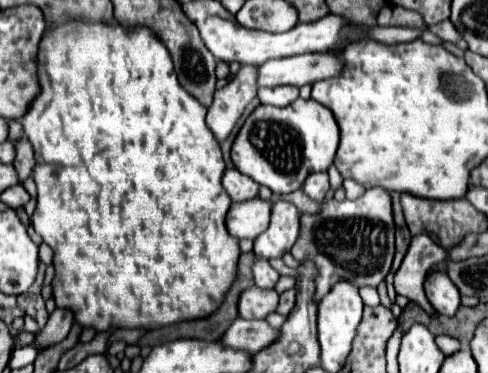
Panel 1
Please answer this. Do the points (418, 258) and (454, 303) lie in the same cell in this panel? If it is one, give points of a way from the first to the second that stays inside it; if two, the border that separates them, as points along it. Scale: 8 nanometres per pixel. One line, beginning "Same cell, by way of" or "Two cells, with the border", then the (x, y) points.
Two cells, with the border (429, 274), (429, 276), (426, 278), (426, 281), (424, 282), (425, 293), (427, 299), (430, 301), (430, 304), (432, 304), (434, 310), (437, 313)

